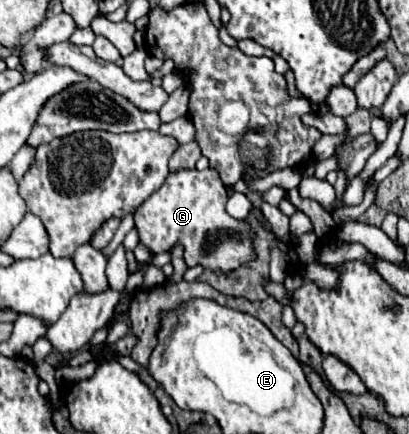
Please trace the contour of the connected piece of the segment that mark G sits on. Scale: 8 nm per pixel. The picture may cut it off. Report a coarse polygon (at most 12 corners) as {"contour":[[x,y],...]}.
{"contour":[[217,169],[171,173],[133,213],[153,255],[231,273],[257,259]]}

